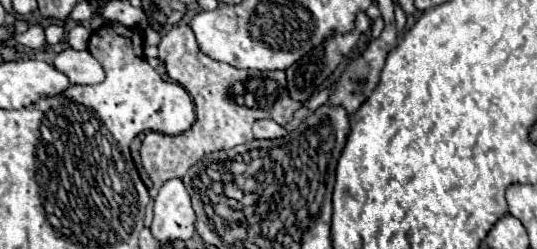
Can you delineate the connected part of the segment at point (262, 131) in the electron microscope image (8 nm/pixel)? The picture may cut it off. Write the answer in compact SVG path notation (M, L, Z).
M260 119L258 123L254 123L252 131L256 139L278 139L286 135L286 129L272 119Z

